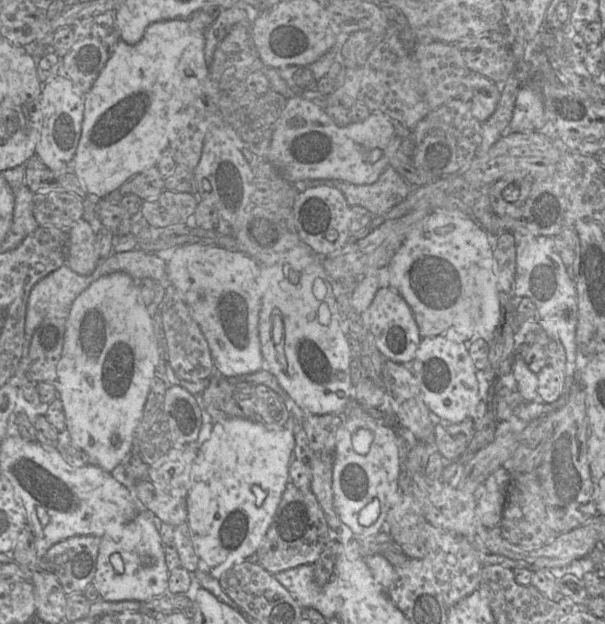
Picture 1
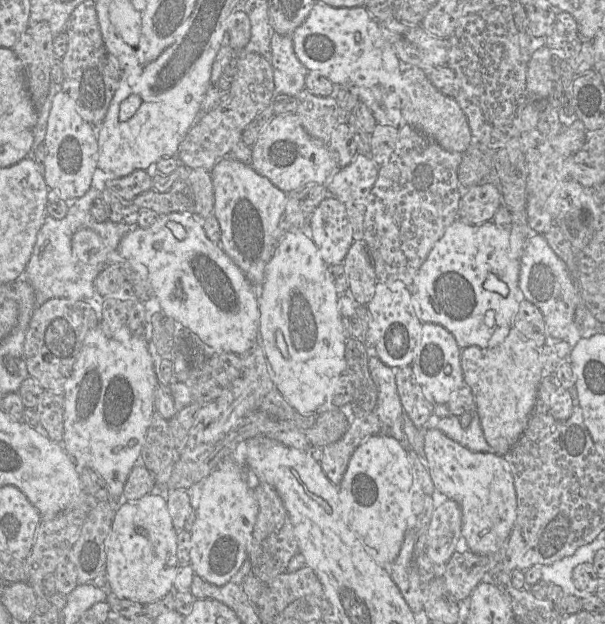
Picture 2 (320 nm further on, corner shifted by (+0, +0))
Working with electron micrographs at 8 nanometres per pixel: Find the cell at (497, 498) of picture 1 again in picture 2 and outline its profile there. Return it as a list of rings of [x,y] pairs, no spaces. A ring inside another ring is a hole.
[[[436,428],[423,431],[423,460],[436,490],[458,503],[462,512],[461,534],[468,549],[477,554],[497,552],[508,540],[516,519],[517,498],[510,467],[495,452],[473,452]]]

